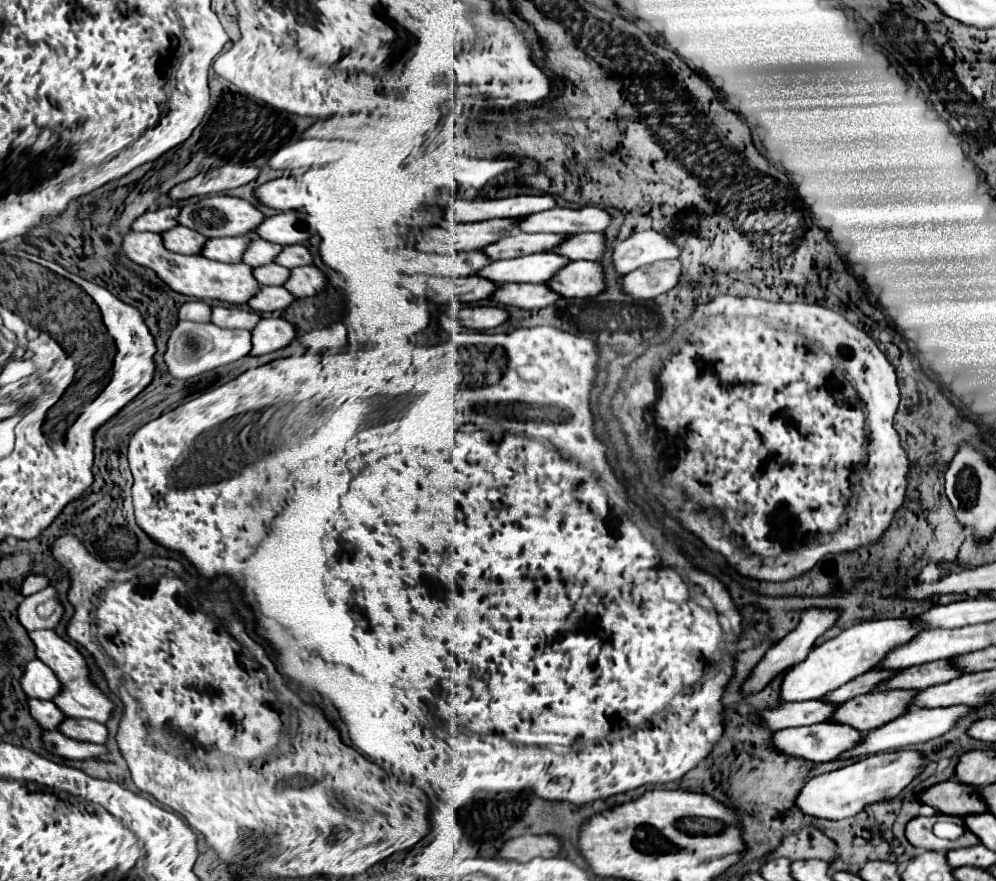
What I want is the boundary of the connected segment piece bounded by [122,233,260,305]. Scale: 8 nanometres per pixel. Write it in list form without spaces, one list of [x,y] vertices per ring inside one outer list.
[[[128,233],[124,237],[122,249],[128,259],[136,261],[142,267],[150,267],[156,271],[156,275],[176,293],[182,293],[190,298],[214,299],[224,301],[232,305],[244,305],[248,303],[258,291],[260,285],[256,285],[256,279],[252,277],[252,267],[244,263],[220,263],[206,259],[204,255],[180,255],[172,253],[164,247],[162,235],[156,233]]]

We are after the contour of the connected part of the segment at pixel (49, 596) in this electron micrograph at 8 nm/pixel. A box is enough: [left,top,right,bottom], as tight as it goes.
[18,587,64,631]

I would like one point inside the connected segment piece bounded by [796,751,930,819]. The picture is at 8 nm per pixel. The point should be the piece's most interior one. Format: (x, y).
(881, 777)

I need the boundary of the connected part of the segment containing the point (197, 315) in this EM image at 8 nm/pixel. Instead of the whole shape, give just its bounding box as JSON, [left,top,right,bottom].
[178,301,212,323]

